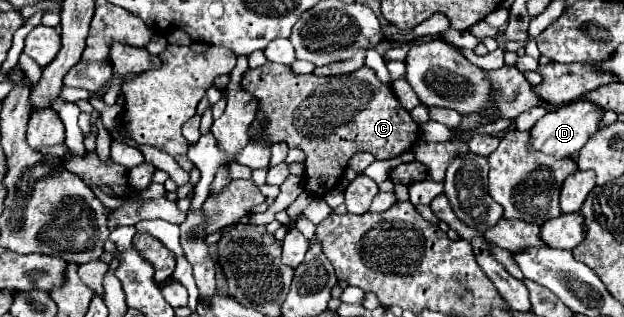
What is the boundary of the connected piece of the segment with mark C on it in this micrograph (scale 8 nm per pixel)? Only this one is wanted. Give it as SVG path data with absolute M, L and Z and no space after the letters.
M266 62L262 68L256 68L256 70L248 68L244 72L240 84L242 84L242 90L250 92L258 100L256 118L252 120L252 124L248 128L250 140L264 142L268 146L286 142L288 148L302 150L306 156L304 190L318 198L338 186L338 182L344 176L348 160L356 152L370 152L376 160L388 160L388 158L396 158L402 152L410 150L418 140L418 124L410 118L410 112L400 106L392 88L382 84L376 78L374 70L368 66L364 66L352 74L346 74L346 76L322 78L322 76L314 76L314 74L298 76L288 66Z

